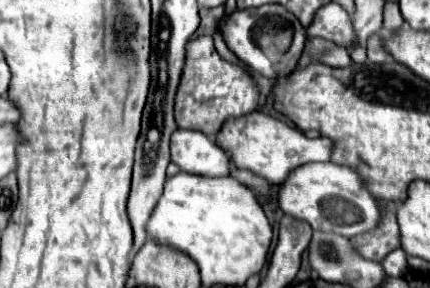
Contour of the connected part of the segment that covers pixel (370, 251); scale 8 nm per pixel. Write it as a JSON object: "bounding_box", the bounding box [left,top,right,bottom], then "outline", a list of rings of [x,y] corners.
{"bounding_box":[351,201,401,261],"outline":[[[381,201],[381,207],[383,207],[383,215],[385,215],[383,223],[375,231],[369,231],[369,233],[363,233],[363,235],[357,235],[351,239],[357,253],[365,259],[371,259],[371,261],[379,261],[387,253],[391,253],[393,249],[401,247],[399,225],[395,219],[397,203]]]}

